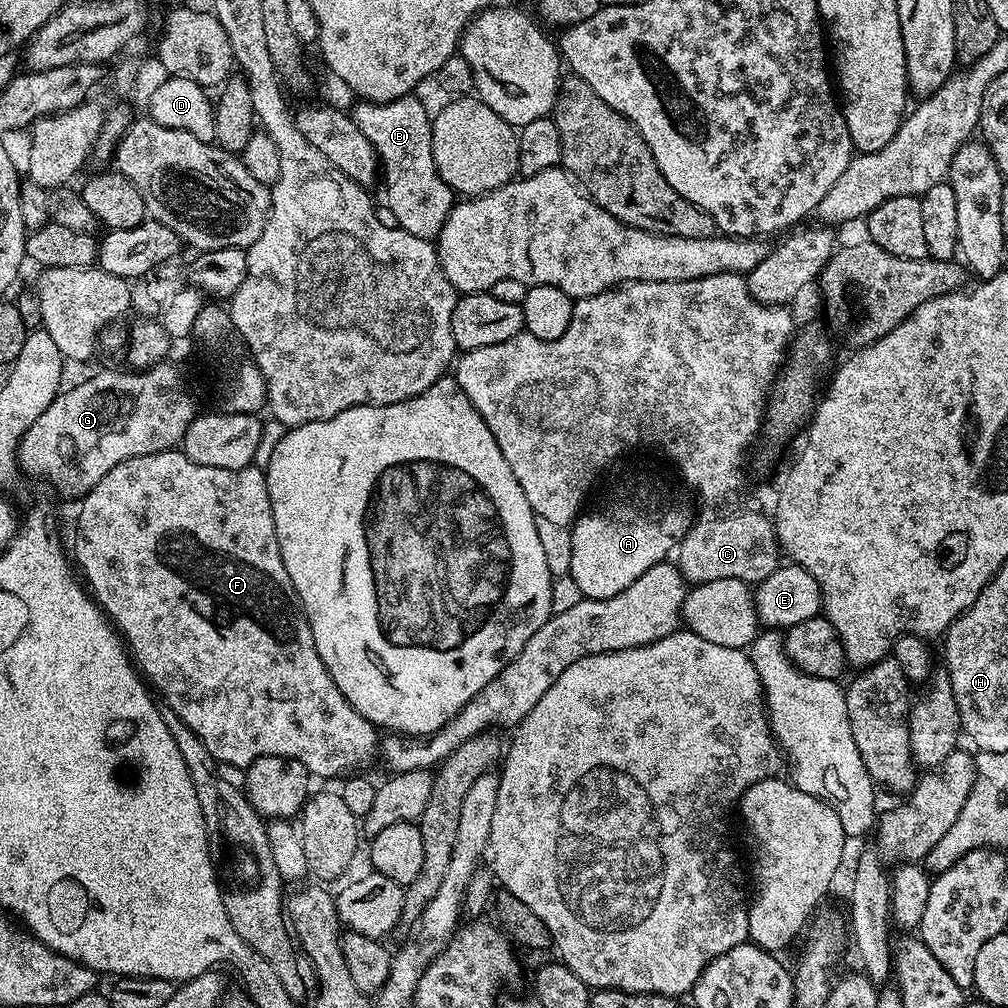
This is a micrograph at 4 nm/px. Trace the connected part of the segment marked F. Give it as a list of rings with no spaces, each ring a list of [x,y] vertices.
[[[169,450],[167,452],[159,452],[158,454],[146,454],[145,456],[135,456],[126,462],[122,462],[118,466],[114,466],[114,470],[110,470],[110,474],[106,474],[106,478],[102,478],[102,482],[98,482],[98,486],[94,486],[79,501],[80,513],[76,516],[76,560],[80,563],[79,571],[84,571],[83,579],[88,579],[87,587],[90,589],[91,595],[97,604],[100,605],[105,616],[112,621],[117,632],[126,641],[126,647],[139,671],[146,677],[147,683],[158,693],[159,699],[170,706],[170,710],[174,710],[174,714],[178,714],[178,718],[182,718],[182,722],[186,722],[186,726],[190,726],[190,730],[194,730],[194,734],[198,734],[198,738],[202,738],[202,742],[206,746],[206,750],[210,750],[210,754],[214,754],[214,758],[219,760],[221,765],[229,764],[235,768],[248,769],[254,761],[263,756],[281,756],[282,758],[294,758],[298,762],[302,762],[302,766],[306,766],[306,770],[313,777],[316,776],[340,776],[351,773],[359,764],[368,764],[378,752],[378,729],[376,725],[371,724],[366,718],[362,718],[362,714],[358,714],[358,710],[354,710],[354,706],[350,706],[350,702],[346,702],[346,698],[342,694],[342,690],[338,690],[338,686],[334,682],[334,678],[330,678],[330,674],[326,670],[326,666],[322,662],[322,658],[318,654],[318,646],[314,646],[314,634],[310,630],[310,622],[304,613],[304,607],[300,604],[298,594],[294,590],[294,582],[290,582],[290,574],[286,574],[286,566],[282,562],[282,554],[278,546],[278,534],[274,526],[274,510],[270,502],[270,494],[268,493],[268,478],[265,469],[255,466],[247,468],[239,468],[238,470],[218,470],[218,466],[198,466],[198,462],[194,462],[184,453],[183,450]]]

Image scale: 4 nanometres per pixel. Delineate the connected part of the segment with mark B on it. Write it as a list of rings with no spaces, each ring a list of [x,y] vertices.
[[[409,94],[384,103],[365,100],[357,103],[357,108],[351,109],[350,115],[358,130],[366,134],[370,146],[374,146],[376,157],[380,159],[383,199],[394,210],[399,228],[414,234],[414,238],[435,241],[454,207],[454,193],[446,182],[442,182],[438,166],[434,166],[432,116],[418,97]]]

